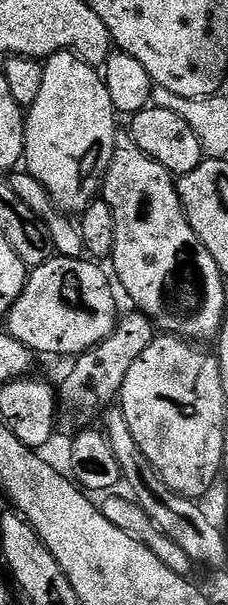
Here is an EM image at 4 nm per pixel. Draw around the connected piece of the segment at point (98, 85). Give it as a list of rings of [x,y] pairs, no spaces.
[[[57,52],[44,64],[44,86],[40,86],[40,98],[25,113],[26,151],[24,168],[48,190],[51,200],[63,213],[80,214],[102,191],[102,181],[114,157],[119,143],[116,113],[112,98],[108,98],[108,86],[103,73],[95,65],[86,64],[73,52]]]

